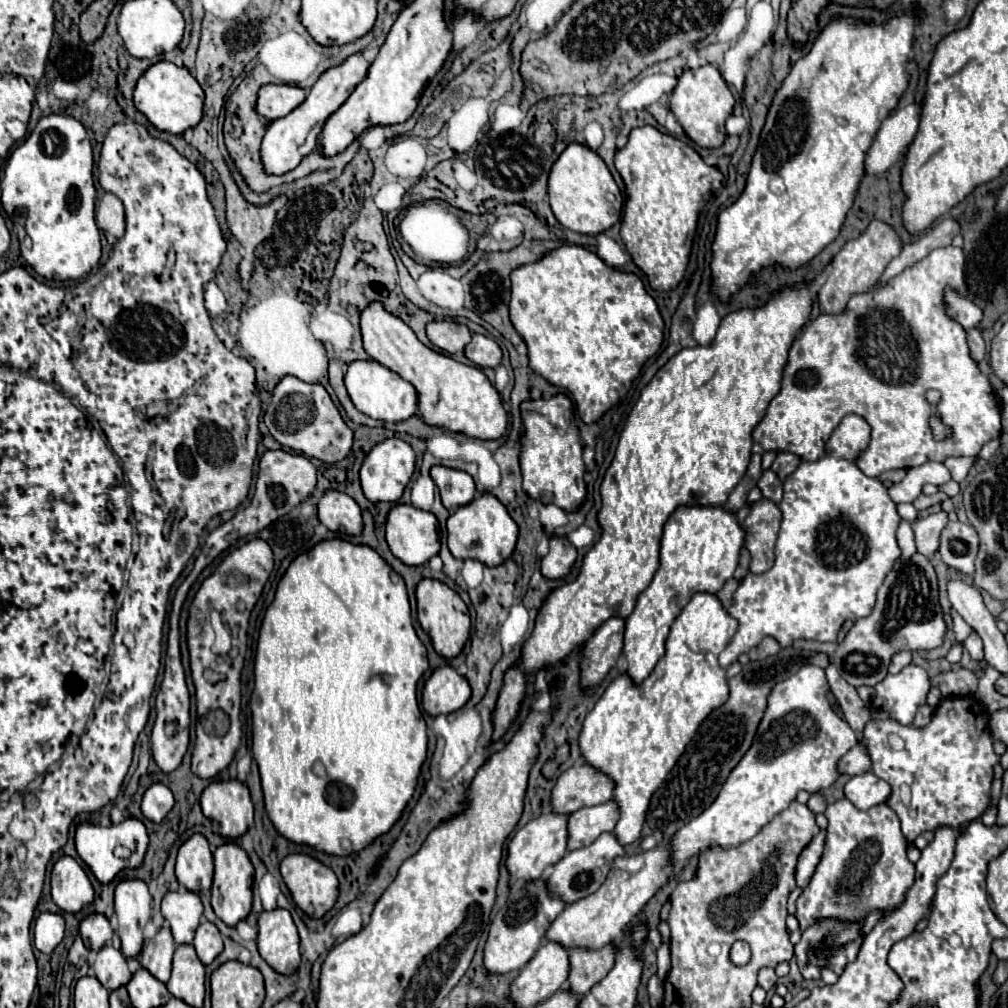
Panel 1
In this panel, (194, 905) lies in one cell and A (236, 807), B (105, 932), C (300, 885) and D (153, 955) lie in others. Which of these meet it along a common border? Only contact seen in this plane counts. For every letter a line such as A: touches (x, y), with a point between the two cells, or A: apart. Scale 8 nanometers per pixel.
A: apart
B: apart
C: apart
D: touches (171, 933)

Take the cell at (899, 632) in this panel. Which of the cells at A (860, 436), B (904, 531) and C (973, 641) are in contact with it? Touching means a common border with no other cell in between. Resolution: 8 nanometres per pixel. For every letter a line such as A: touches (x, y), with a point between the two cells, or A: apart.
A: touches (877, 591)
B: touches (908, 558)
C: apart

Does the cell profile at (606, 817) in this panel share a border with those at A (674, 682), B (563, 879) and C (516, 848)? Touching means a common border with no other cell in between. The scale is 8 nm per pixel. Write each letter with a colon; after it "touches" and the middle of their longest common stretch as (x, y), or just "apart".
A: touches (619, 813)
B: touches (592, 842)
C: touches (567, 833)

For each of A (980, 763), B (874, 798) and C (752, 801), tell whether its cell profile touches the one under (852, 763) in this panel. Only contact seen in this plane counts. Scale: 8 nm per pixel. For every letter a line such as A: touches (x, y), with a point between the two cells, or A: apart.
A: touches (868, 752)
B: touches (861, 773)
C: touches (844, 754)

